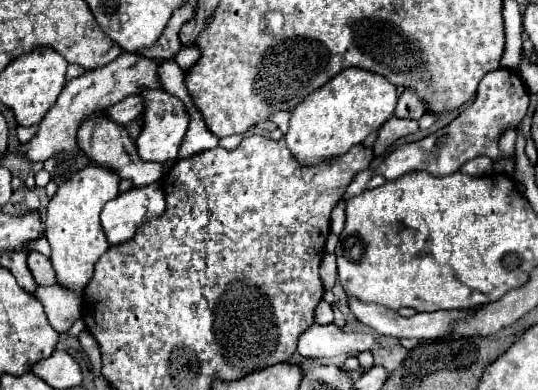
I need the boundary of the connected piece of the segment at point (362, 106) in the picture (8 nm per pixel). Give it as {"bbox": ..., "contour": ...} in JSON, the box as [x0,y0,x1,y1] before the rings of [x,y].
{"bbox":[285,68,397,166],"contour":[[[361,68],[341,70],[337,78],[331,78],[325,86],[317,88],[291,112],[291,126],[285,134],[287,146],[305,166],[343,156],[351,146],[361,144],[371,132],[379,130],[379,126],[393,116],[395,104],[397,88],[391,82],[385,82],[385,78]]]}

